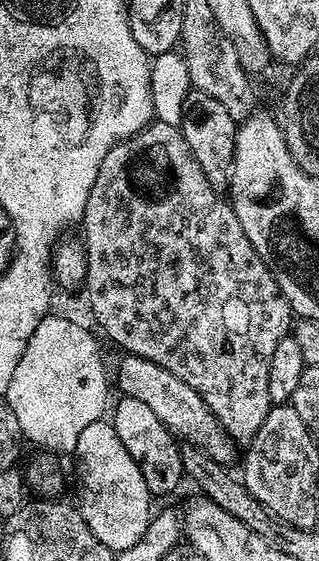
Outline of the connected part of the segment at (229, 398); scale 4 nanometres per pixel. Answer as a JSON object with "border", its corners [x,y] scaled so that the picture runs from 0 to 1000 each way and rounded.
{"border":[[[489,212],[417,244],[395,244],[382,255],[351,264],[332,283],[320,283],[320,298],[307,298],[307,319],[295,319],[295,333],[282,333],[282,355],[270,355],[270,376],[257,396],[257,435],[270,460],[263,508],[270,517],[276,515],[276,544],[288,549],[292,569],[326,585],[329,597],[357,613],[379,615],[392,631],[470,640],[470,647],[520,654],[533,668],[558,668],[558,676],[571,676],[583,690],[608,690],[608,697],[633,704],[646,725],[658,725],[693,765],[730,788],[777,790],[815,766],[840,731],[856,724],[846,711],[846,638],[859,633],[859,619],[871,619],[884,602],[906,599],[922,578],[922,560],[871,504],[862,503],[859,490],[837,480],[809,447],[796,447],[784,426],[771,426],[771,412],[759,412],[759,398],[746,398],[724,364],[674,342],[680,339],[611,287],[561,228],[527,225]]]}

